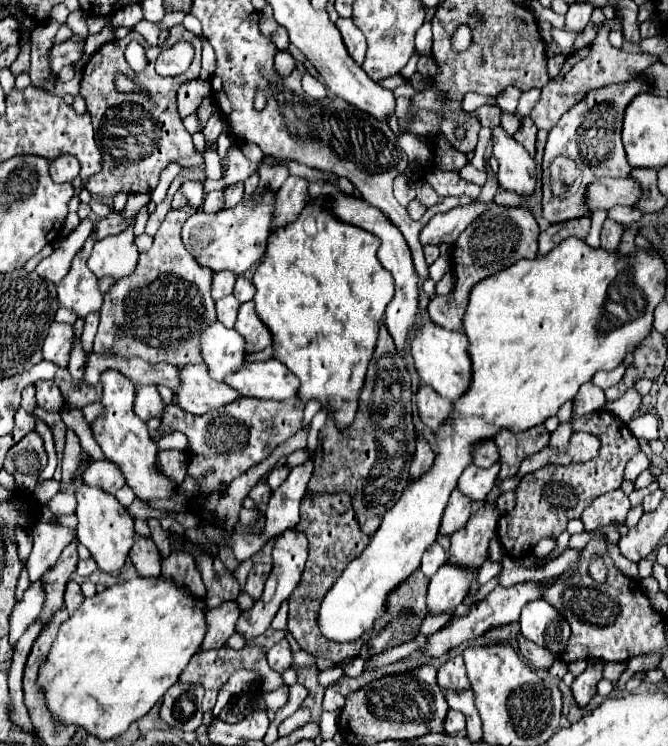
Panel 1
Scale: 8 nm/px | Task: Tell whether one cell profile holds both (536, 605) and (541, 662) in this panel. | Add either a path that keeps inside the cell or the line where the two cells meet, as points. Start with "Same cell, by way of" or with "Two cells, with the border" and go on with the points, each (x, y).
Two cells, with the border (521, 635), (527, 638), (527, 640), (532, 640), (533, 642), (535, 642), (535, 644), (543, 646), (543, 648), (548, 648), (557, 656)

